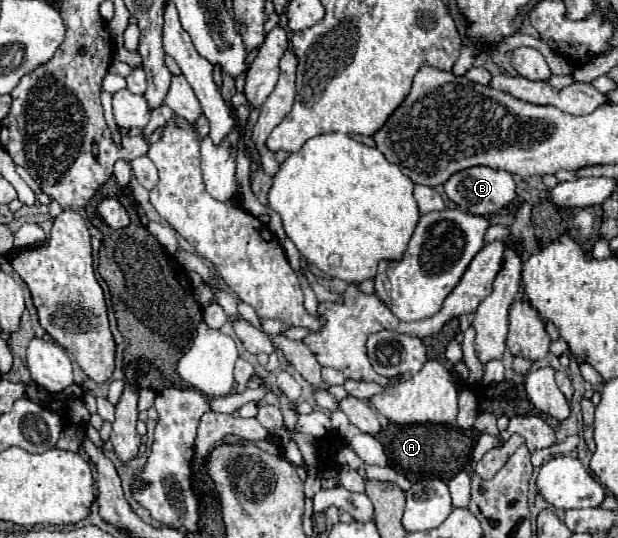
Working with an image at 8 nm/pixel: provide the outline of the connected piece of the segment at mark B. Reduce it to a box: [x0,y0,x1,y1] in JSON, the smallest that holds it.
[444,166,516,216]

